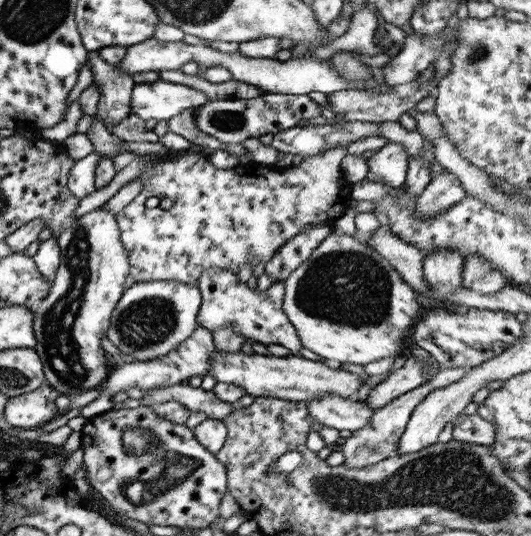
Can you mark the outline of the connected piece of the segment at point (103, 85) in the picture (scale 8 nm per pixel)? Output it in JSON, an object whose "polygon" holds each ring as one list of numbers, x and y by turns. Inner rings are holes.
{"polygon":[[97,51,88,52,86,58,92,82,98,87,100,95,94,116,105,127,112,126,131,115,130,98,134,83,116,65,99,59]]}

